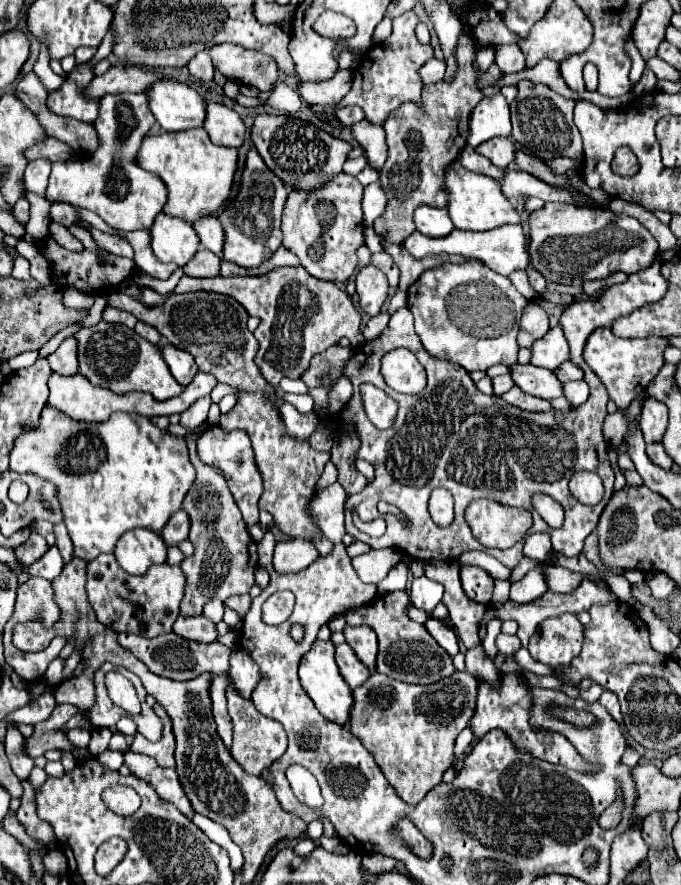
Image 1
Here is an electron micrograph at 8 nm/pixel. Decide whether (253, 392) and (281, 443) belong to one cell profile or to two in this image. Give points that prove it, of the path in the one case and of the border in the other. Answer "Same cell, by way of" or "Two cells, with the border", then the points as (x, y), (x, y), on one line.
Same cell, by way of (273, 419)

